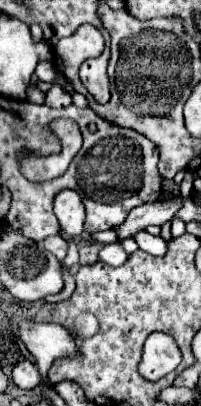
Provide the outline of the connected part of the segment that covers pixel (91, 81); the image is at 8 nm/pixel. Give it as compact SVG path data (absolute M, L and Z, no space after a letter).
M108 48L92 60L83 62L79 69L79 77L82 84L86 86L86 90L94 96L94 100L98 104L105 104L110 100L110 88L108 88Z

